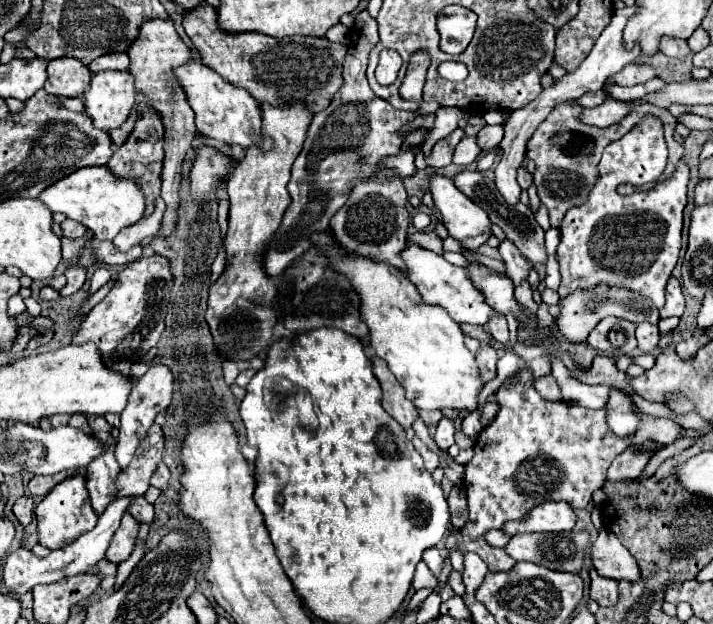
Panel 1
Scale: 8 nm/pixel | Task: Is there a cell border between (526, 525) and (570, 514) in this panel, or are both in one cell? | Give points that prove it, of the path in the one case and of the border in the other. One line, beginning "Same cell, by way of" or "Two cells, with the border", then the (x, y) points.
Same cell, by way of (548, 525)

